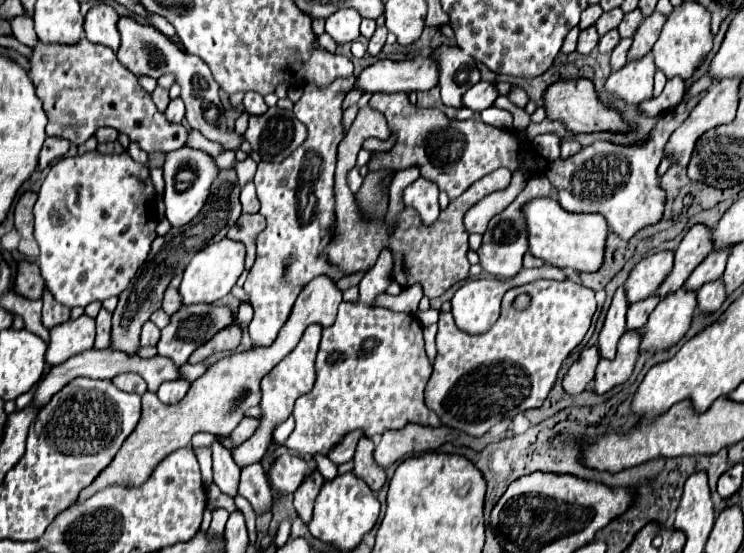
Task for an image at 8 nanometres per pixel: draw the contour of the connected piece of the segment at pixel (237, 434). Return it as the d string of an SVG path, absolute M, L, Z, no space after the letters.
M242 418L242 422L240 422L232 431L232 434L230 434L234 446L240 446L242 442L246 442L246 440L256 432L258 425L258 420L254 420L254 418Z

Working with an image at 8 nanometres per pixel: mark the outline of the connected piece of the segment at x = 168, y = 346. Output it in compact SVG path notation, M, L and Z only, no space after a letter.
M216 304L182 306L176 314L172 314L170 324L166 328L162 328L162 336L158 342L158 354L168 356L172 362L176 362L176 366L182 366L182 364L186 364L188 356L198 346L208 342L214 334L218 334L220 330L224 330L230 324L234 324L234 314L228 306L216 306Z

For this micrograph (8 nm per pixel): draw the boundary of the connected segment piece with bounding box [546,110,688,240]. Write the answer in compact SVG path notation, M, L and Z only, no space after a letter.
M672 110L658 118L656 128L650 134L650 140L642 146L618 146L612 142L594 142L586 148L582 148L578 154L566 160L554 160L546 168L546 176L558 190L558 202L568 212L598 212L608 220L608 226L614 234L618 234L622 240L630 240L638 230L658 224L664 214L666 204L666 192L660 188L658 180L658 164L664 158L664 148L672 132L688 118L688 110Z

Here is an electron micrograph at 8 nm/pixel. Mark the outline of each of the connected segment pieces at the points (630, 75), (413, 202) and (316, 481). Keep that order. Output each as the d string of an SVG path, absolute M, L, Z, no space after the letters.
M652 52L640 60L628 62L624 68L610 74L606 80L606 90L620 96L628 104L640 104L652 98L652 78L656 66Z
M418 178L404 190L404 204L408 208L414 208L424 224L432 224L438 218L438 188L434 182L428 182L424 178Z
M318 470L314 474L310 474L304 482L304 486L300 486L294 492L294 508L298 512L298 516L308 524L312 520L312 510L314 510L314 500L320 492L324 484L324 478L318 474Z

